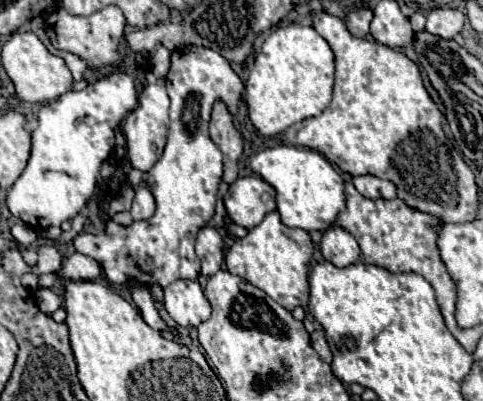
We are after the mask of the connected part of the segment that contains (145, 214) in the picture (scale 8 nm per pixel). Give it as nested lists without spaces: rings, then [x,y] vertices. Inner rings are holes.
[[[143,185],[135,187],[135,199],[133,199],[133,207],[131,207],[133,221],[149,219],[153,213],[155,213],[155,199],[153,199],[151,191]]]

